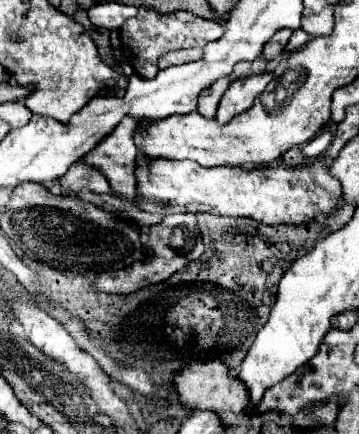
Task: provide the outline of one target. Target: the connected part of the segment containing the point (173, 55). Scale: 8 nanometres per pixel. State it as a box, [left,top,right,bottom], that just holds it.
[159,49,201,69]

